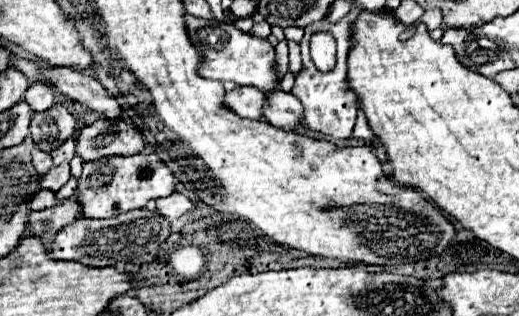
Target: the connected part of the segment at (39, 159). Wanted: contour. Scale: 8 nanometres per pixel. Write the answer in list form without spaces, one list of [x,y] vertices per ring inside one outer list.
[[[37,146],[33,148],[33,166],[37,170],[39,176],[45,176],[49,172],[49,168],[53,166],[53,158],[51,154],[45,154],[43,150],[37,150]]]

